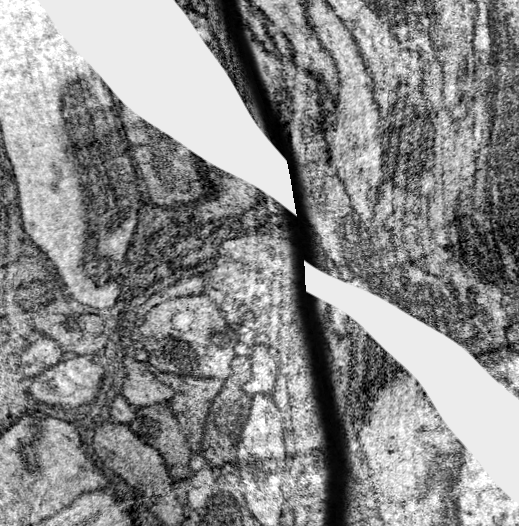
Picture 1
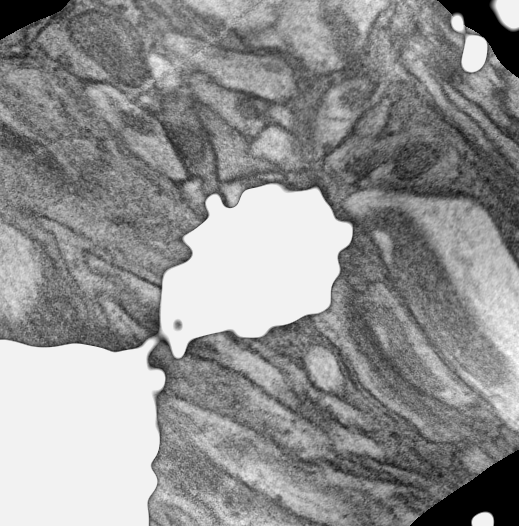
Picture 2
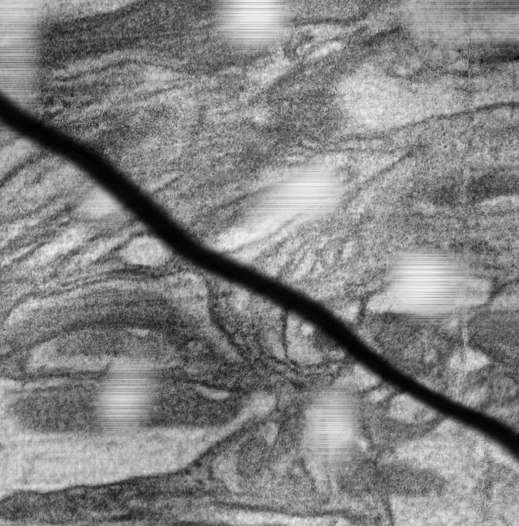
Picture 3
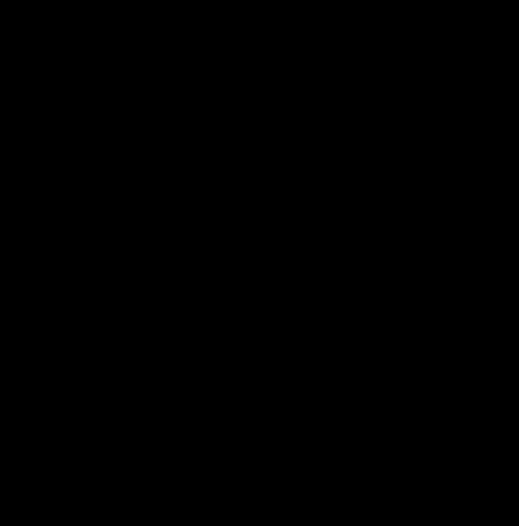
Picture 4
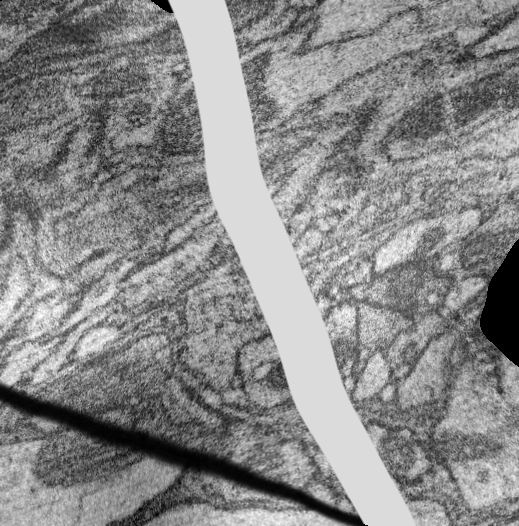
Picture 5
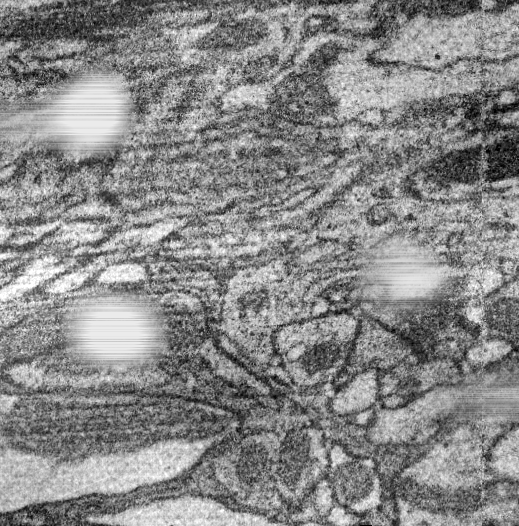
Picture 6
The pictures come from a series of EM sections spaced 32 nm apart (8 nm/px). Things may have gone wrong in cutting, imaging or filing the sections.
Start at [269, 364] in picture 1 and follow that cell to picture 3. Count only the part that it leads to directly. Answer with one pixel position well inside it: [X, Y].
[351, 311]

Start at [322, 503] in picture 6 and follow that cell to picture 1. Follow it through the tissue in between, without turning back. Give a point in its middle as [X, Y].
[45, 353]

